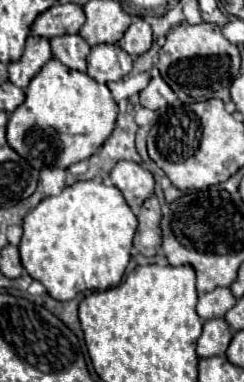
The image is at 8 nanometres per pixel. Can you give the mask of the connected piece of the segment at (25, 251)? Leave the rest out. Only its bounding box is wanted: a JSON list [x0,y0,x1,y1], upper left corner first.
[19,180,137,300]

